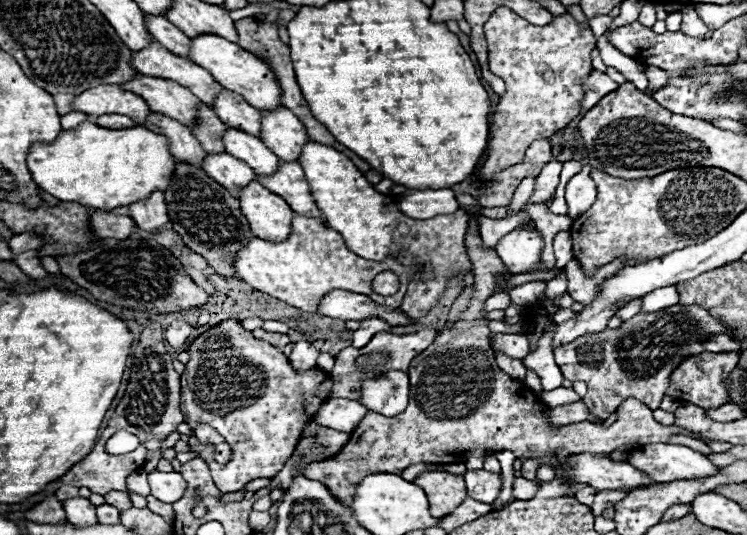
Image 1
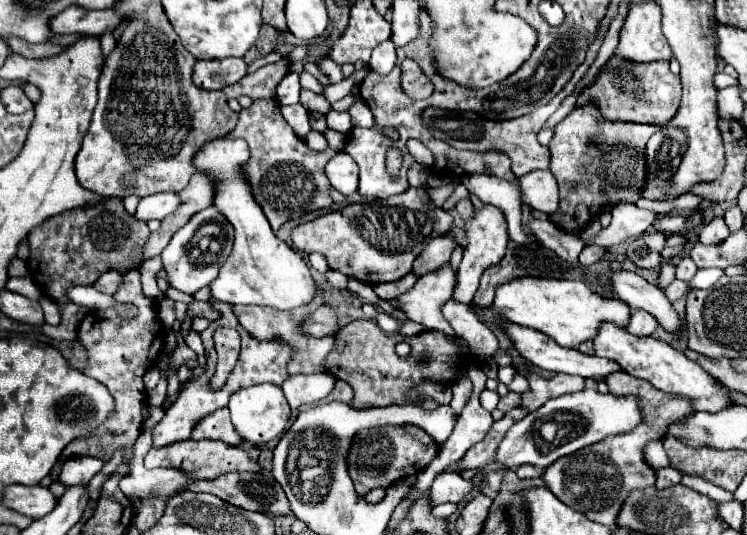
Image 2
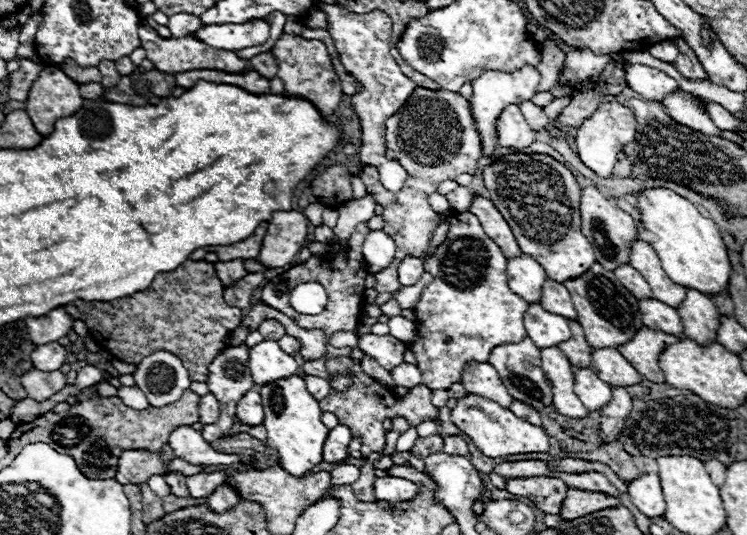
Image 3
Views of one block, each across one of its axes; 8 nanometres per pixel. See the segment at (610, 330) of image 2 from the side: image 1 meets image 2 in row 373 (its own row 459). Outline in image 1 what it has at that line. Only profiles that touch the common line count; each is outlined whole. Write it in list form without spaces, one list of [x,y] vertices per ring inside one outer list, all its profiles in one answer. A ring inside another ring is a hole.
[[[658,442],[638,446],[630,452],[628,462],[656,482],[694,480],[718,472],[718,466],[714,466],[702,452],[694,452],[680,444]]]

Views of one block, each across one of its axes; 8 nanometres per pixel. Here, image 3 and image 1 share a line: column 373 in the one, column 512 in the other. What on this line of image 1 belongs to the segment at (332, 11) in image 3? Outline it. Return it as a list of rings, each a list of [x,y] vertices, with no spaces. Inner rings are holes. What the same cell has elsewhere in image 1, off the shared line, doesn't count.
[[[498,8],[488,22],[484,24],[484,34],[488,40],[488,56],[490,56],[490,70],[504,78],[506,92],[500,96],[500,102],[496,104],[496,110],[490,118],[490,146],[488,146],[488,160],[484,162],[480,176],[482,182],[490,180],[502,168],[510,168],[524,160],[526,148],[540,138],[550,138],[554,132],[564,128],[568,122],[572,122],[580,114],[580,104],[584,96],[582,80],[592,72],[590,64],[590,52],[596,48],[596,40],[592,36],[590,28],[582,28],[576,24],[576,20],[570,14],[562,14],[552,18],[546,26],[534,26],[528,20],[516,16],[508,8]]]

